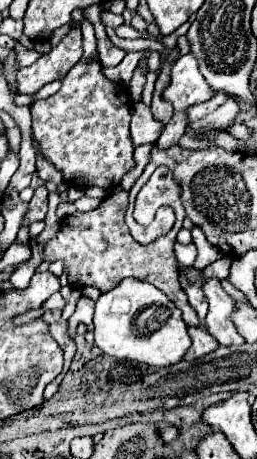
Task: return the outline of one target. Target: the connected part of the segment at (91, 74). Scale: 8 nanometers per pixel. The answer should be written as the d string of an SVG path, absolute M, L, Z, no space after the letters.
M90 21L82 23L82 37L84 37L84 55L82 61L62 79L62 89L48 97L48 99L40 99L32 103L32 135L38 141L38 147L42 151L42 155L64 173L66 183L72 185L96 185L96 187L104 187L104 189L114 189L118 187L122 175L126 171L130 171L134 167L134 145L128 133L128 125L130 125L130 97L128 97L128 89L124 93L124 85L110 81L104 73L102 73L102 63L98 59L98 41L94 35L94 25Z

